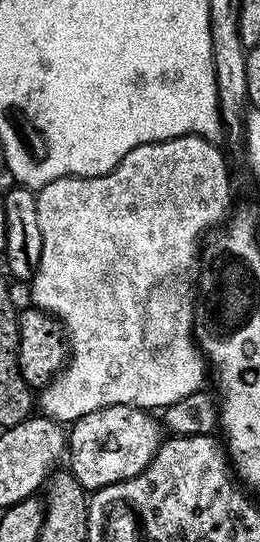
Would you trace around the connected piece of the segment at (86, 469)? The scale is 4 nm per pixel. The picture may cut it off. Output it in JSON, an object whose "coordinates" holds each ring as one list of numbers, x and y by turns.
{"coordinates":[[129,404,118,406,106,406,102,410,94,410,82,418,72,421,70,431,66,436,66,464,78,483,89,493,96,492,102,486,117,484,123,480,129,480,135,476,143,477,148,463,157,459,162,443,162,424,156,420,151,411,143,408,131,408]]}

